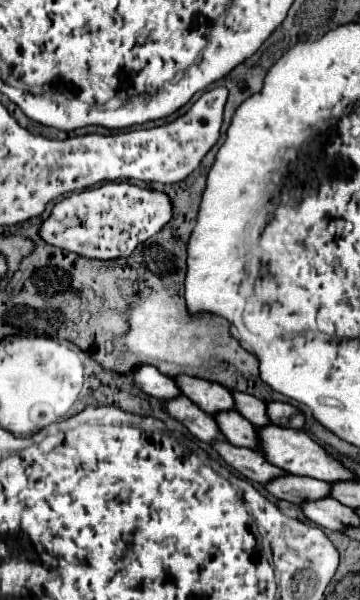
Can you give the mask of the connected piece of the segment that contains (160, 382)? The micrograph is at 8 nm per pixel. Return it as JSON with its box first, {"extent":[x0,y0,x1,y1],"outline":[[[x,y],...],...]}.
{"extent":[132,366,180,400],"outline":[[[140,366],[132,372],[134,384],[148,396],[154,396],[158,400],[168,400],[180,394],[180,390],[176,388],[174,380],[170,376],[160,374],[154,366]]]}

